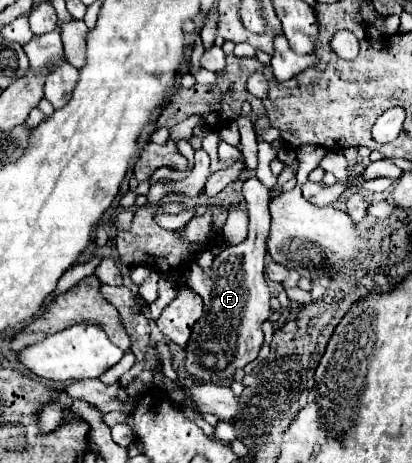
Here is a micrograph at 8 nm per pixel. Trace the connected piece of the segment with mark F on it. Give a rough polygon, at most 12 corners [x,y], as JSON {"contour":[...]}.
{"contour":[[242,187],[248,239],[186,285],[204,313],[186,347],[200,381],[258,357],[270,319],[264,279],[270,191]]}

